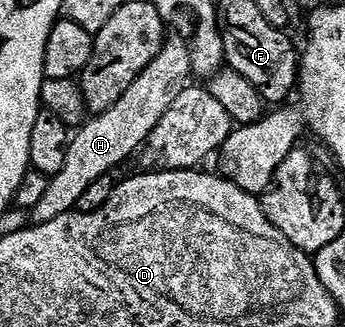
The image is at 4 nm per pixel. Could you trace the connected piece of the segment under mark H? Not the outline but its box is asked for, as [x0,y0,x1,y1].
[30,34,192,225]

